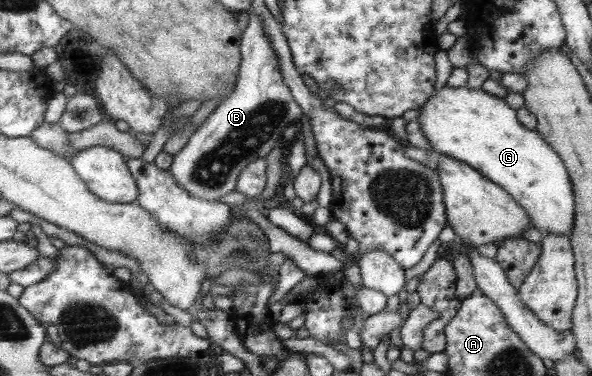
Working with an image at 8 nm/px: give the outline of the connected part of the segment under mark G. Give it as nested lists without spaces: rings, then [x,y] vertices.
[[[443,86],[437,89],[417,109],[416,115],[419,129],[433,152],[466,163],[471,169],[489,178],[495,185],[502,186],[526,211],[533,227],[541,233],[565,234],[568,237],[574,223],[574,192],[570,175],[562,164],[562,158],[546,144],[546,140],[535,130],[519,125],[517,120],[515,111],[509,108],[503,99],[488,94],[481,88],[471,89],[469,86]]]

